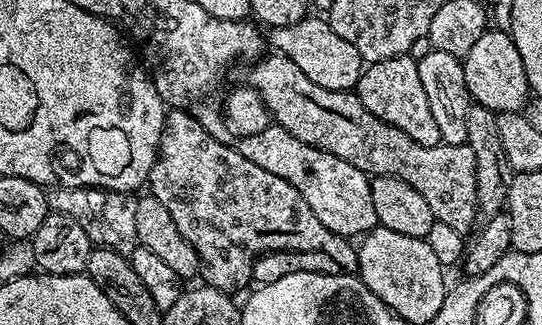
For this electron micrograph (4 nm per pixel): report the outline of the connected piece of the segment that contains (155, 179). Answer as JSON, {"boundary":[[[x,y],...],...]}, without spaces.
{"boundary":[[[173,109],[166,114],[161,145],[157,149],[157,159],[153,162],[147,187],[155,197],[159,197],[159,201],[163,201],[179,233],[191,241],[201,262],[199,275],[206,287],[238,293],[245,286],[250,286],[257,258],[268,255],[270,251],[327,253],[327,257],[331,257],[342,272],[358,270],[358,248],[349,244],[352,242],[346,236],[331,233],[331,229],[327,229],[327,225],[311,213],[311,205],[303,201],[295,185],[283,181],[283,177],[275,177],[275,173],[267,173],[267,169],[259,169],[259,165],[255,165],[255,161],[247,161],[236,146],[220,143],[211,137],[211,133],[207,133],[207,129],[203,129],[201,122],[188,110]]]}

